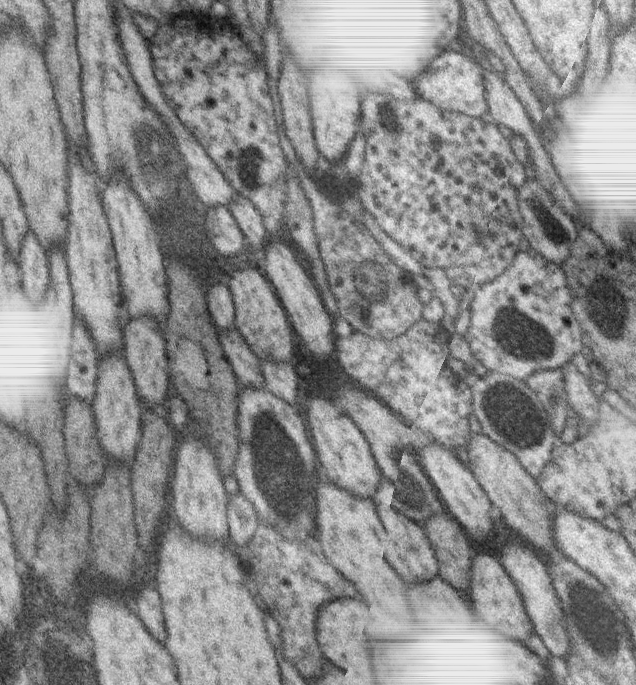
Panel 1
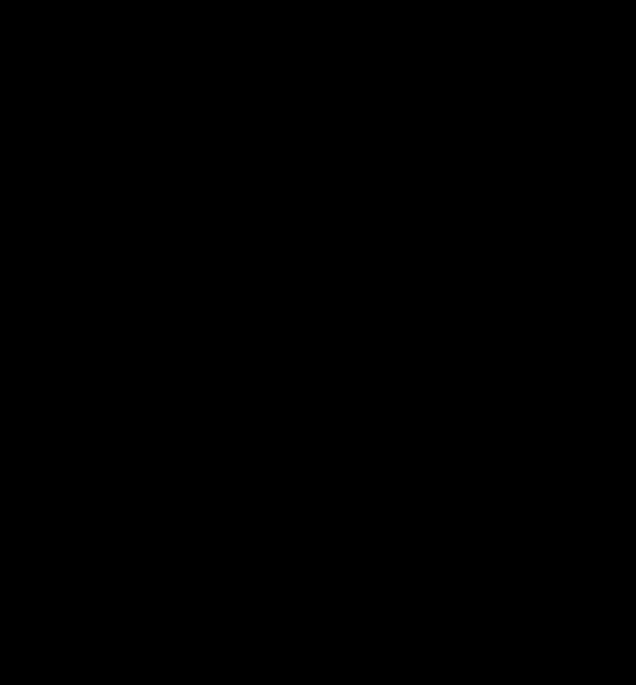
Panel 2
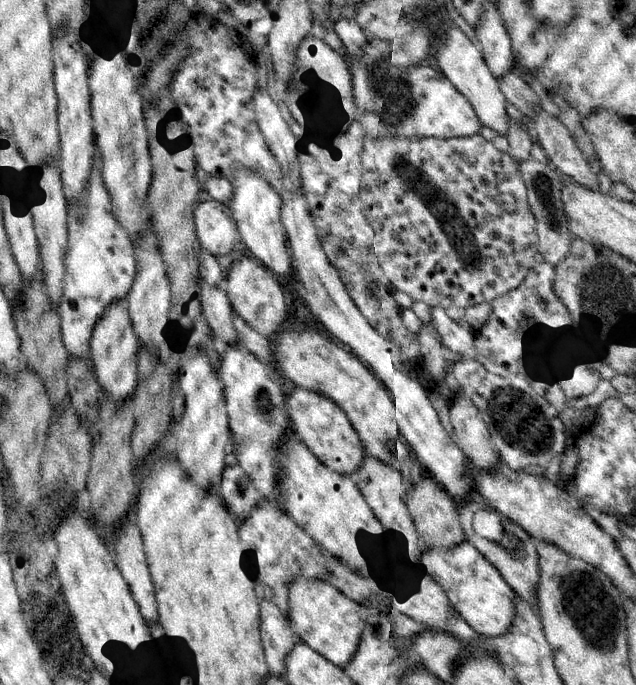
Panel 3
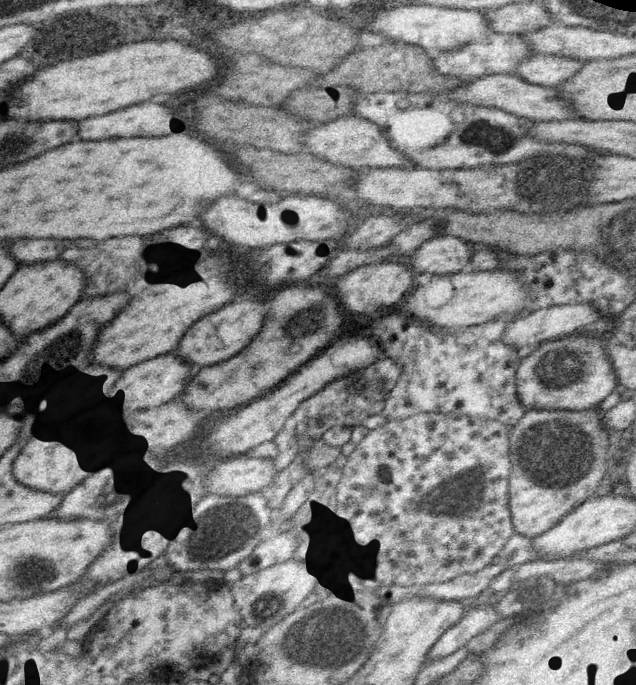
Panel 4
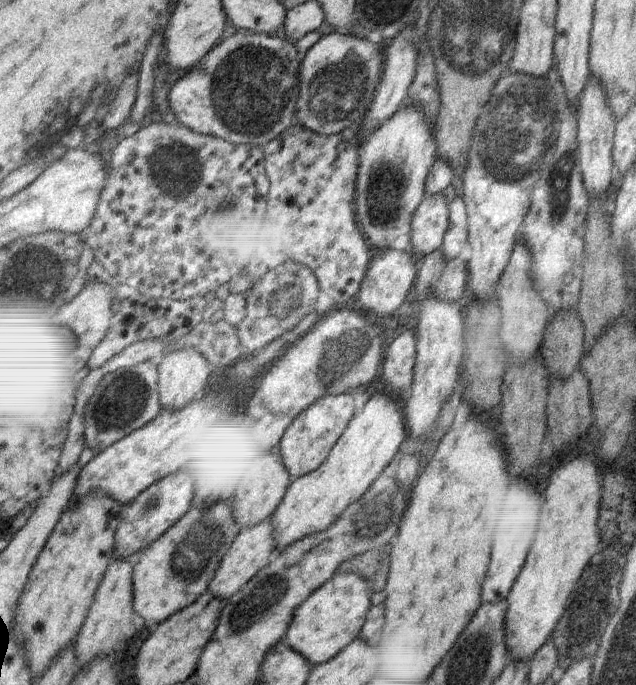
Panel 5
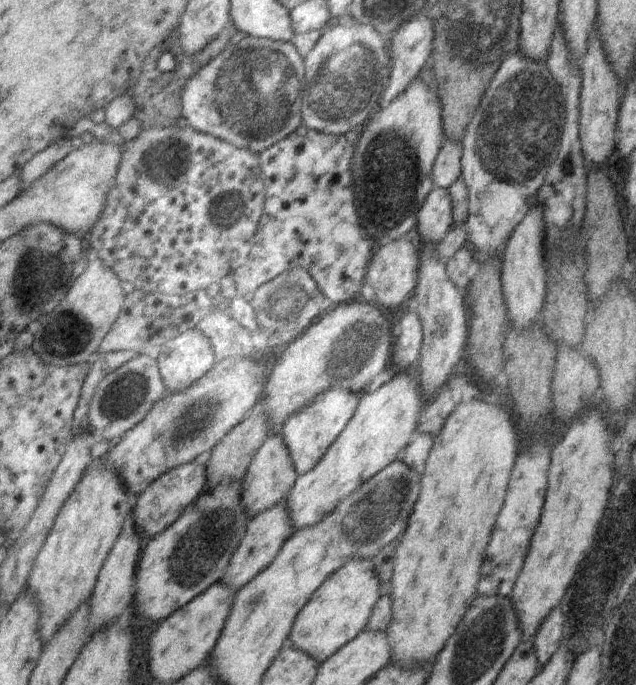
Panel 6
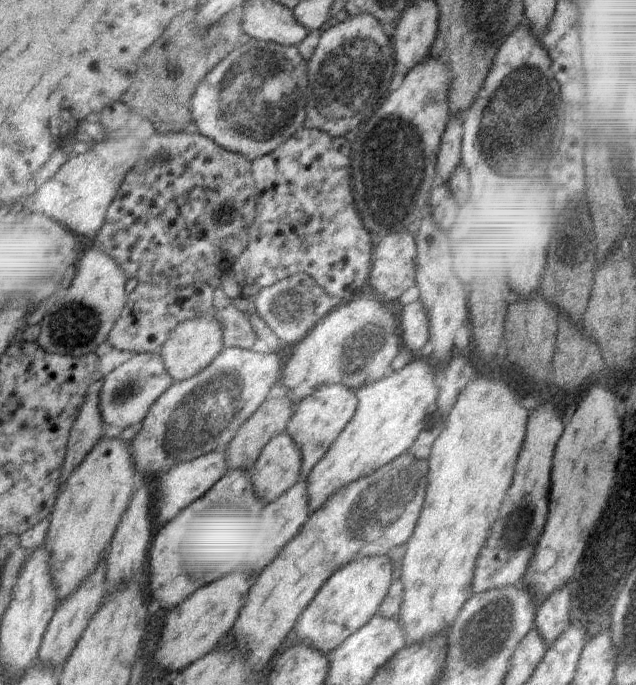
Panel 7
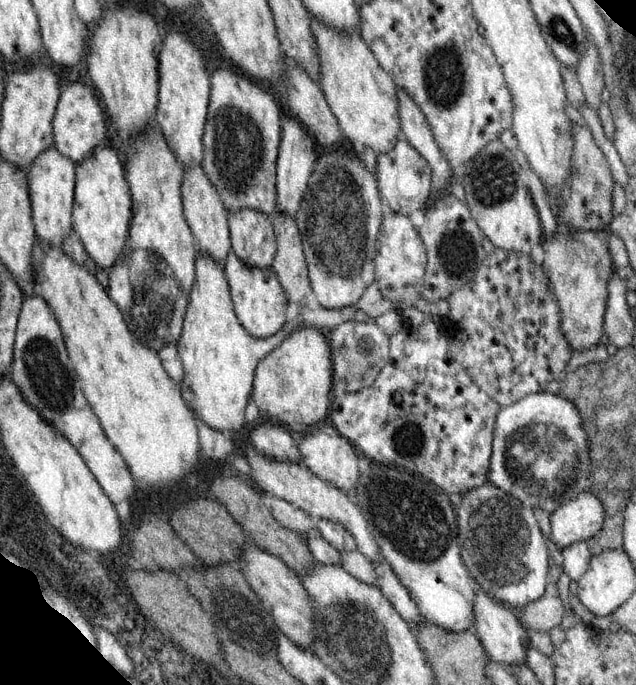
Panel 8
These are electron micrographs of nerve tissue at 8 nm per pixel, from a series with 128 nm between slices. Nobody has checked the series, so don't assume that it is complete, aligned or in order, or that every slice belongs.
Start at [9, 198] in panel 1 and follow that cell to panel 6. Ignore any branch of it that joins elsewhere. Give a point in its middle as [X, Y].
[634, 122]

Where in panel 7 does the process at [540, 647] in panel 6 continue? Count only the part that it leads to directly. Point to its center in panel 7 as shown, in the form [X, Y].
[553, 618]

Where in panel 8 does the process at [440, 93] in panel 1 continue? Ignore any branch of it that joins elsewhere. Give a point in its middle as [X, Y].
[539, 455]

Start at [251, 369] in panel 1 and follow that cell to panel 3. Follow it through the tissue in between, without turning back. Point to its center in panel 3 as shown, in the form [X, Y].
[218, 314]

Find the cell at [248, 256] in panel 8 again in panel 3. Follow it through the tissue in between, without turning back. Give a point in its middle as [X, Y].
[387, 493]

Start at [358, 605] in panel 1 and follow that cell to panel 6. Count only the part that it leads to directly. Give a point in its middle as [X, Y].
[340, 610]

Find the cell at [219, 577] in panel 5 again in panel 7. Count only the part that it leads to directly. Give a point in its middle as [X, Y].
[280, 520]

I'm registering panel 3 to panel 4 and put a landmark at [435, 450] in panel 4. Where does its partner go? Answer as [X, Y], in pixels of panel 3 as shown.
[404, 221]

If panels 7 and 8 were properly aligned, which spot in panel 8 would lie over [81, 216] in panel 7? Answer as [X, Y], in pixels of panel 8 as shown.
[568, 245]

